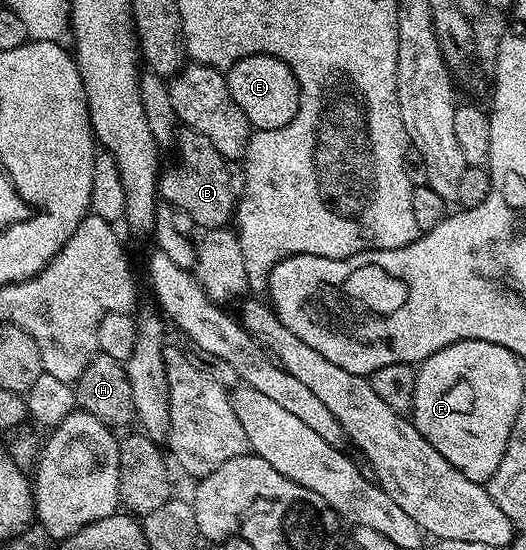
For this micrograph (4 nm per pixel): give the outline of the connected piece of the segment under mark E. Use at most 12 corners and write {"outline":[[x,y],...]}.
{"outline":[[248,54],[225,74],[231,96],[259,130],[299,112],[291,68]]}

